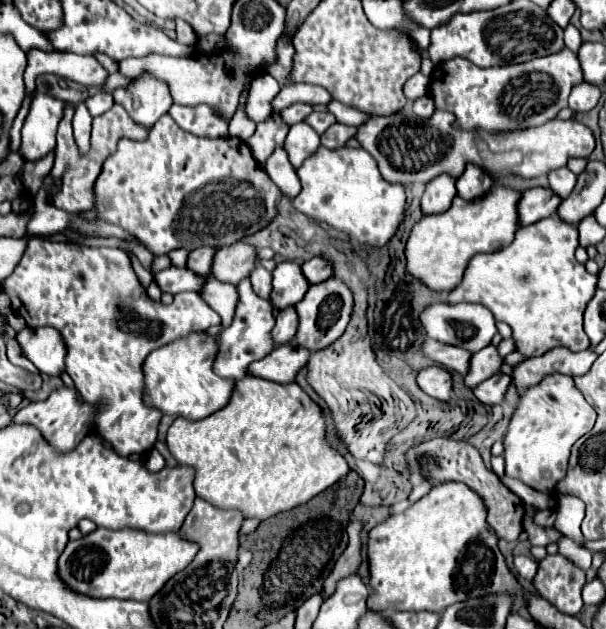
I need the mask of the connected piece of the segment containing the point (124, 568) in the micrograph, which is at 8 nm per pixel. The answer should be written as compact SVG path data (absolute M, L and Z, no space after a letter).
M96 529L78 541L70 541L58 557L60 579L76 593L94 599L148 601L164 583L182 571L196 555L198 545L186 543L178 533L150 535L136 529Z

